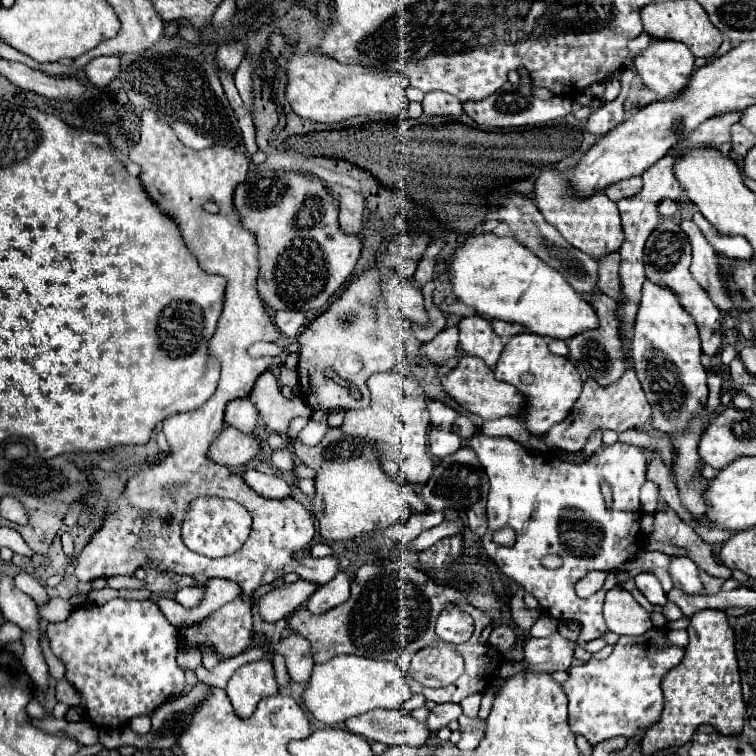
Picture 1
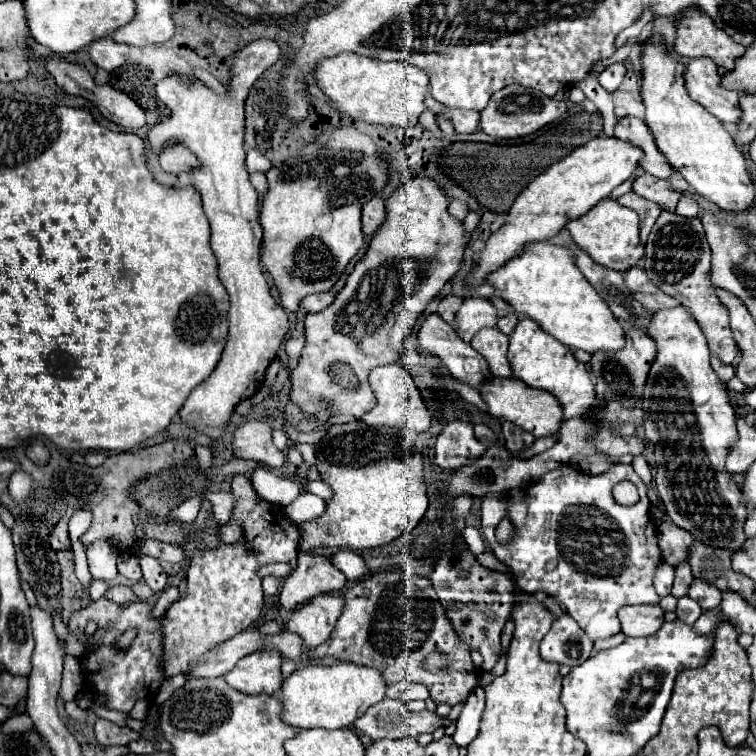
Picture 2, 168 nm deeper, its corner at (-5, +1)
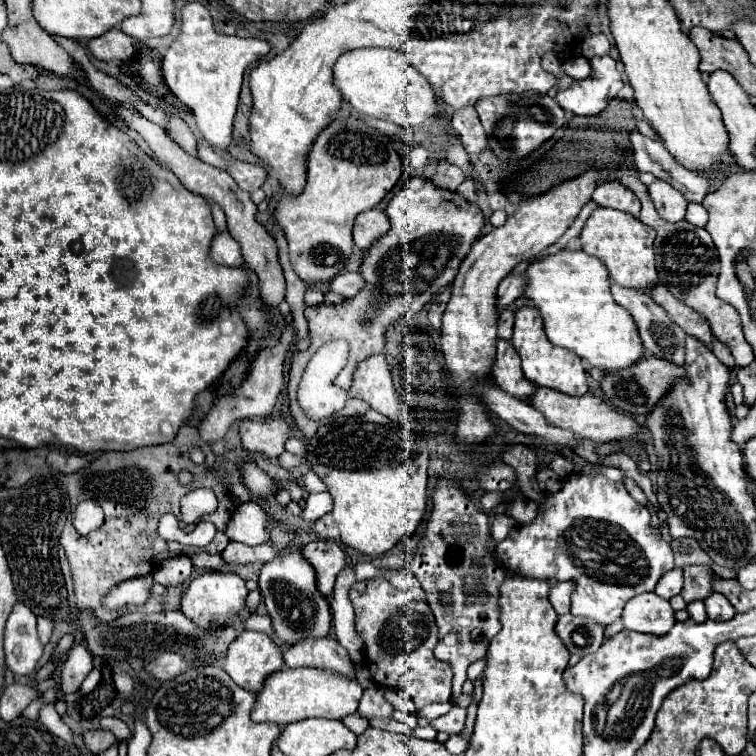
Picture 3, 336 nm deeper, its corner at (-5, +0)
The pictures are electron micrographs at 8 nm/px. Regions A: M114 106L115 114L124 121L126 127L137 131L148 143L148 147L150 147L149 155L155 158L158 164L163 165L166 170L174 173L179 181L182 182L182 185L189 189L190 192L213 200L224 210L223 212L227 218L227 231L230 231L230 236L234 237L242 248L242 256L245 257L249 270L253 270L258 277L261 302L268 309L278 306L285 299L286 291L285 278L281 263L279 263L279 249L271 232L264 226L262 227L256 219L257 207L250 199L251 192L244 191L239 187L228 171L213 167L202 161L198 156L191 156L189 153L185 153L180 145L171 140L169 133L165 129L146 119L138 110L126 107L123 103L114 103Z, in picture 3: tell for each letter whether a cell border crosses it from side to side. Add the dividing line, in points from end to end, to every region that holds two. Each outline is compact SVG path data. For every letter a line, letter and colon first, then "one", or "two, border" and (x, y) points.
A: one

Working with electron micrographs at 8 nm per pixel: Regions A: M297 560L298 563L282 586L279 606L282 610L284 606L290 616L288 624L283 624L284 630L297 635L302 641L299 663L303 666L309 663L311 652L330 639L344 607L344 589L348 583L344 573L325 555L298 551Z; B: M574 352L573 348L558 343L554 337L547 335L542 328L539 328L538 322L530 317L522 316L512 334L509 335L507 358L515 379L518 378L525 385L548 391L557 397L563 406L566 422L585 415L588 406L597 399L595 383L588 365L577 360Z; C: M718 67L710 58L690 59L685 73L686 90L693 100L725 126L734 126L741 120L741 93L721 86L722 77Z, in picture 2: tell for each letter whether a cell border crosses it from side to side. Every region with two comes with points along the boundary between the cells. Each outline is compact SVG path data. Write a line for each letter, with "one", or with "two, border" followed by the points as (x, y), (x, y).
A: two, border (343, 592), (328, 592), (315, 595), (289, 613)
B: one
C: one

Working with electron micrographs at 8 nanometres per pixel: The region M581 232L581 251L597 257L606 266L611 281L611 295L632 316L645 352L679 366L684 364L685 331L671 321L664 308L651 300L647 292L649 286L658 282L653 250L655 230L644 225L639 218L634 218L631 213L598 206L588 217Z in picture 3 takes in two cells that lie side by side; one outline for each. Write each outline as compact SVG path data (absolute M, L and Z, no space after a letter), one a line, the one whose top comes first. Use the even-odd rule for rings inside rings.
M598 206L588 217L581 232L581 251L602 261L609 273L611 284L642 290L657 284L658 274L653 250L655 230L644 225L639 218L634 218L631 213Z
M611 284L611 295L614 301L632 316L647 354L660 357L679 366L684 364L686 333L681 327L671 321L661 305L651 300L647 290L622 288L621 285Z

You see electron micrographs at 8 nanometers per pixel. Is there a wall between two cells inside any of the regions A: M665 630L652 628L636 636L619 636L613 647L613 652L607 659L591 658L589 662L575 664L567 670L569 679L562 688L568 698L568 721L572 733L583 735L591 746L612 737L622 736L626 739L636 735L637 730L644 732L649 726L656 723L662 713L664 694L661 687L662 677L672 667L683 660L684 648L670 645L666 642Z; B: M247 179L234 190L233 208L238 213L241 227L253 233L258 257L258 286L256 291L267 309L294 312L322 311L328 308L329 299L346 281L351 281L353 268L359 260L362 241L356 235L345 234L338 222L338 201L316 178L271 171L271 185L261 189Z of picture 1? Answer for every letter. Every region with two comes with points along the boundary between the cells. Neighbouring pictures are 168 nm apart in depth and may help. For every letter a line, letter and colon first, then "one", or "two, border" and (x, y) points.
A: one
B: one

